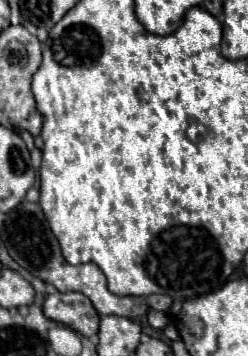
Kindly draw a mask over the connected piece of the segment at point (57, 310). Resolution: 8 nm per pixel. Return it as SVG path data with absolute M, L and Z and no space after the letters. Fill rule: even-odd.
M53 292L47 294L43 312L49 320L65 324L83 336L93 336L99 328L99 314L91 300L81 292Z

